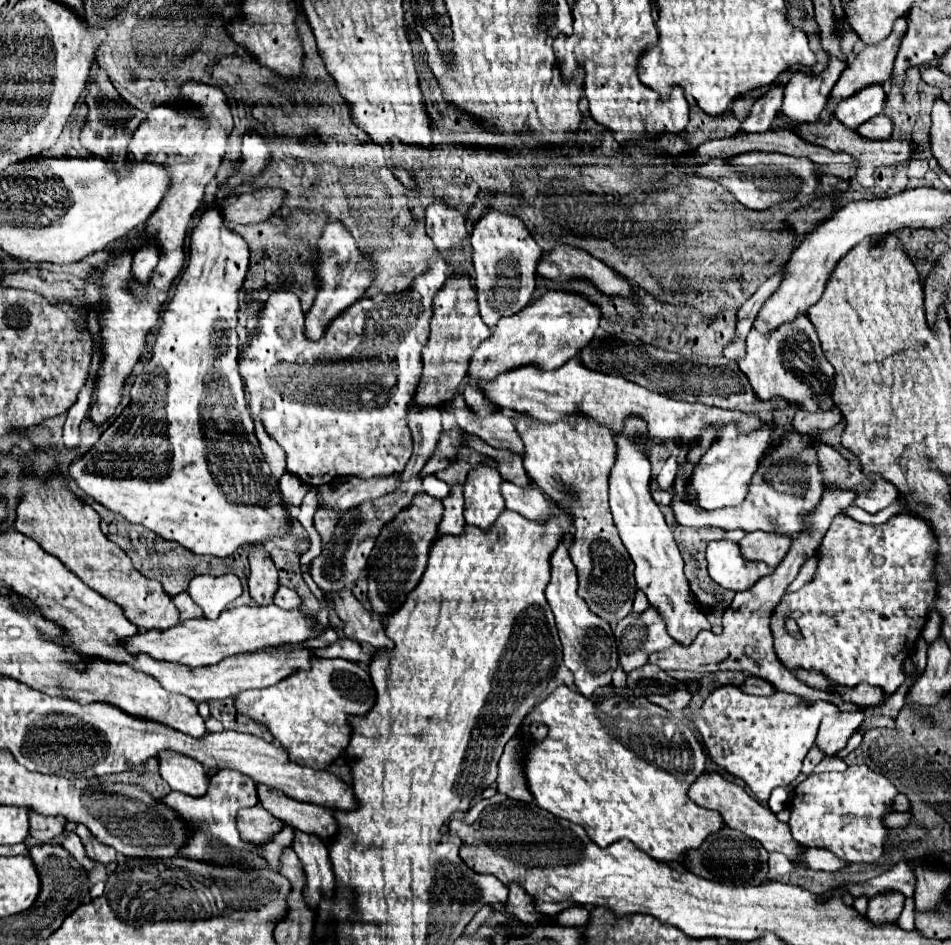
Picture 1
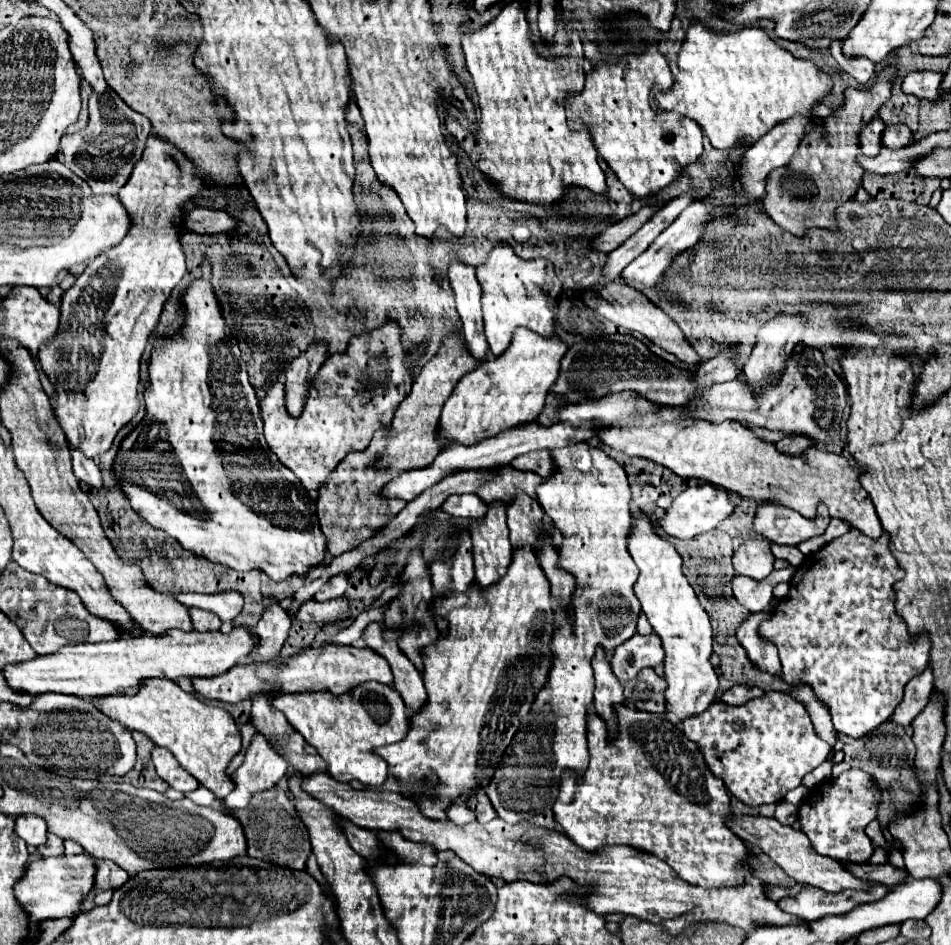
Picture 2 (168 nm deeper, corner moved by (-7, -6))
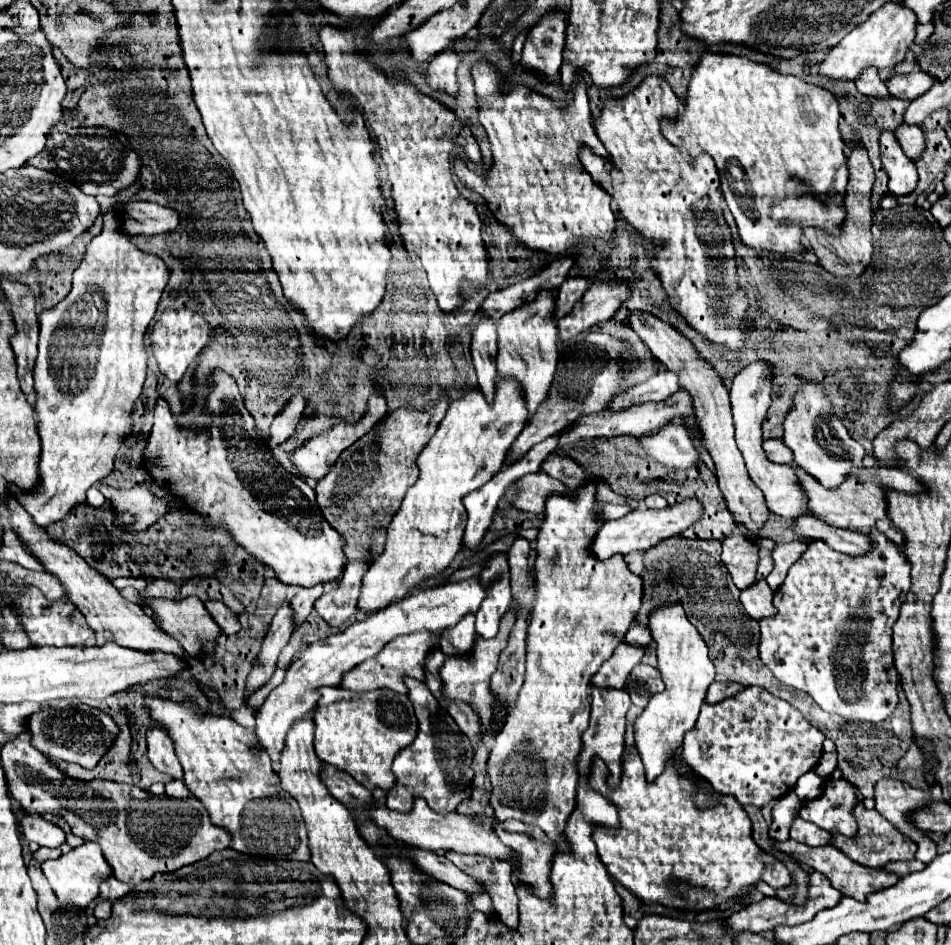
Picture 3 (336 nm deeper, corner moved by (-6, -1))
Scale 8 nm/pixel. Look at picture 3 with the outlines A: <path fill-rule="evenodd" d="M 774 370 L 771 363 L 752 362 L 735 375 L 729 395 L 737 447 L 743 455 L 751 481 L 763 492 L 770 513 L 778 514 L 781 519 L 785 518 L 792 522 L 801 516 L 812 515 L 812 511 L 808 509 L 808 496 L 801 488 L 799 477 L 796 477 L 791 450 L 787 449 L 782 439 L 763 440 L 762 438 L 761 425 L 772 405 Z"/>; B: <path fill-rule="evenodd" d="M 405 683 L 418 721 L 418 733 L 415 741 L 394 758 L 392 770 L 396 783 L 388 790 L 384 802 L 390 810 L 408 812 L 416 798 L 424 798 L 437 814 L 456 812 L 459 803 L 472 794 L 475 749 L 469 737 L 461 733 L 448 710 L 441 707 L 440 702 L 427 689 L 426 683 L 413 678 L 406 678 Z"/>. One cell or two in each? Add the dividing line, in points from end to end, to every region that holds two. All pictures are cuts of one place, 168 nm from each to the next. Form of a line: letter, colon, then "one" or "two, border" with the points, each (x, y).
A: two, border (764, 440), (761, 445), (762, 450), (771, 461), (791, 465)
B: one

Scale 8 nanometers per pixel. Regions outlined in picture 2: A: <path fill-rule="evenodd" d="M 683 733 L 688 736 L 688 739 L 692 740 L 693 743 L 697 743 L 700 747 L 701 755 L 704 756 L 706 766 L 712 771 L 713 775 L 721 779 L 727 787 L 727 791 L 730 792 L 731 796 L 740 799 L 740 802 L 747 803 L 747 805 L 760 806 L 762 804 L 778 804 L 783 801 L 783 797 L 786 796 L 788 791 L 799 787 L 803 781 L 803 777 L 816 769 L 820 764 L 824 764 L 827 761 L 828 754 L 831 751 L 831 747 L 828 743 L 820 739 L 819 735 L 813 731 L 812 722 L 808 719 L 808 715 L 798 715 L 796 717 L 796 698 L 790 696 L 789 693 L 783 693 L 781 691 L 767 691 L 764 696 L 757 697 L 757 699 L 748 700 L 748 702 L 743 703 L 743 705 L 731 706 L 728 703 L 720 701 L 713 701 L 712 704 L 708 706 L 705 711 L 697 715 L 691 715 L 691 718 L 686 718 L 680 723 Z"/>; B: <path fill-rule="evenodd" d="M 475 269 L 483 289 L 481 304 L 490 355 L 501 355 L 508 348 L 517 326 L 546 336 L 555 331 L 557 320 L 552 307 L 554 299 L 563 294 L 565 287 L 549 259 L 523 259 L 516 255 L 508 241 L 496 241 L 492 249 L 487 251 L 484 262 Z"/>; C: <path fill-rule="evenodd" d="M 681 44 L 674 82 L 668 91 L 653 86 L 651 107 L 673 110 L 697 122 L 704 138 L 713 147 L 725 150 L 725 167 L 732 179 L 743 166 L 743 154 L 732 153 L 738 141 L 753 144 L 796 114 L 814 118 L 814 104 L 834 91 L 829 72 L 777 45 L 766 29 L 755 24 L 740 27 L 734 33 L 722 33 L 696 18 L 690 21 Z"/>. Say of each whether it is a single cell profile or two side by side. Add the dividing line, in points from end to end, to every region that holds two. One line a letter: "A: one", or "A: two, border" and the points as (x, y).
A: one
B: one
C: one

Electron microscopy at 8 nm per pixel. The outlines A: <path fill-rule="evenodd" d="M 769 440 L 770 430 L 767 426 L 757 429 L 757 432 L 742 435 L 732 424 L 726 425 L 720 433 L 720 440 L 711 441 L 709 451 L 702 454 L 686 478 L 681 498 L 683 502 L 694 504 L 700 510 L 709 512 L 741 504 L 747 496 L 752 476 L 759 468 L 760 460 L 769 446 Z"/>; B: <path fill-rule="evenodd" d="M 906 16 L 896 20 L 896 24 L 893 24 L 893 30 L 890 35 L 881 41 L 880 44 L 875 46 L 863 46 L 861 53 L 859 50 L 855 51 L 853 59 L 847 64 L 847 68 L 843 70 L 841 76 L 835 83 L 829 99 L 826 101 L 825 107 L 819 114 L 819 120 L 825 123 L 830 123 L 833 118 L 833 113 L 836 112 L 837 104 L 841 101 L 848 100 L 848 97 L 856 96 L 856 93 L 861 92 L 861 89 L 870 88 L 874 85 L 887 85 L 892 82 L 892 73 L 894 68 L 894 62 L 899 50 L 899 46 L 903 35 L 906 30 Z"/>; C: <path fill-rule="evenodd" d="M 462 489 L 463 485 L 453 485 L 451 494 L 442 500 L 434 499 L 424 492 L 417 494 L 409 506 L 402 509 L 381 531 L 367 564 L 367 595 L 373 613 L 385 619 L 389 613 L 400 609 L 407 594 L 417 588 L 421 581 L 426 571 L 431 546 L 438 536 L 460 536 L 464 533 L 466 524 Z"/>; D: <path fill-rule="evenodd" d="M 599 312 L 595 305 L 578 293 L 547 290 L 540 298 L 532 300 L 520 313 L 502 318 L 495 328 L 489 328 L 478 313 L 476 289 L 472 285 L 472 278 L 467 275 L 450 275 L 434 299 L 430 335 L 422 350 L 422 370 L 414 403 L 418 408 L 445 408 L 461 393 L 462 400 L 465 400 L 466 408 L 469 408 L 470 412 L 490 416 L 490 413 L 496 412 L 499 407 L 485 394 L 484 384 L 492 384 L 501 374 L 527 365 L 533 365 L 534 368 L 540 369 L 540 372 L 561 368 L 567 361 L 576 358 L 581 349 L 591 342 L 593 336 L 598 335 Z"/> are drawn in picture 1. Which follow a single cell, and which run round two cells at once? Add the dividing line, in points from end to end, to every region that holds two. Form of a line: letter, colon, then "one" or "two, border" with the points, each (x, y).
A: one
B: one
C: two, border (442, 500), (441, 518), (436, 531), (438, 535)
D: two, border (492, 328), (490, 334), (468, 358), (461, 392)

